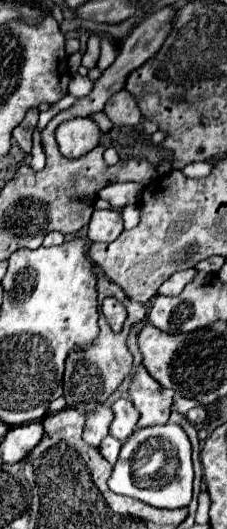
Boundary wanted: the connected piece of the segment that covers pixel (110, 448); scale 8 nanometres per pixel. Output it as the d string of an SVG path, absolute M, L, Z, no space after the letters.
M108 435L102 443L100 443L100 453L102 457L110 463L110 465L116 465L116 459L118 459L118 453L120 453L120 445L118 439L114 439L112 435Z

